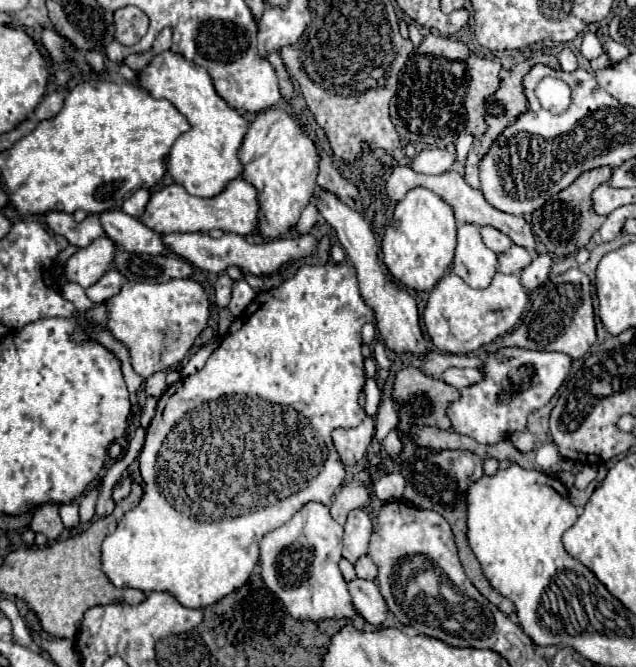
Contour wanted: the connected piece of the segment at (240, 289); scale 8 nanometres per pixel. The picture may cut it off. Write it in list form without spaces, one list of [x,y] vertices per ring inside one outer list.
[[[245,279],[235,281],[235,285],[233,285],[233,299],[229,303],[229,311],[237,317],[251,303],[253,297],[255,297],[255,291],[249,287],[249,283]]]

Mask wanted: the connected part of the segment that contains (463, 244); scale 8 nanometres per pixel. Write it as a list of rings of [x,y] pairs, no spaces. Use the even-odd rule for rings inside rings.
[[[459,227],[453,273],[457,273],[469,287],[475,289],[485,289],[491,285],[493,275],[497,273],[497,255],[481,241],[479,227]]]

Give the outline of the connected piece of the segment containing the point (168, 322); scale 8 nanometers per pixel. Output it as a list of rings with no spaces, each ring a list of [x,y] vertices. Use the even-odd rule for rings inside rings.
[[[173,279],[167,283],[129,281],[123,285],[123,291],[115,295],[115,299],[107,301],[107,309],[107,327],[115,339],[129,349],[133,369],[141,377],[175,369],[209,321],[209,297],[193,279]]]

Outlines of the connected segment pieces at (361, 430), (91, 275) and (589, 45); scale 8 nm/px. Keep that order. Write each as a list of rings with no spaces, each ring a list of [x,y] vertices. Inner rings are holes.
[[[365,417],[361,425],[353,429],[335,429],[333,431],[333,443],[339,453],[339,459],[343,465],[353,467],[357,461],[361,461],[367,455],[367,447],[375,433],[375,419]]]
[[[105,235],[95,239],[89,247],[79,249],[65,265],[69,281],[81,285],[83,289],[95,285],[113,265],[117,245]]]
[[[585,33],[585,35],[583,35],[581,53],[583,53],[583,57],[587,57],[587,59],[595,59],[595,57],[601,55],[601,43],[599,43],[599,39],[597,39],[595,33]]]

